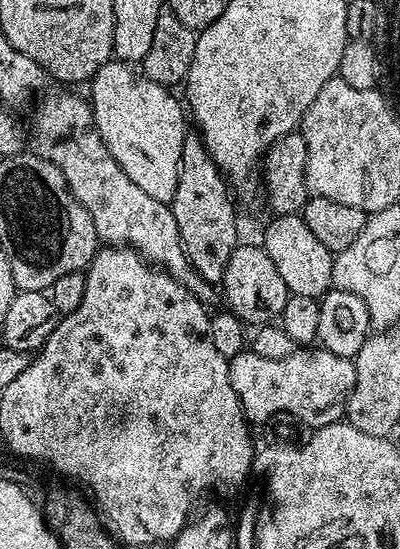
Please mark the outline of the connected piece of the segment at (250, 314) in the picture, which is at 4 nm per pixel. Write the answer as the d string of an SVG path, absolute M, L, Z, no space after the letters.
M238 244L235 251L231 251L231 259L227 259L227 271L223 271L223 279L219 282L219 289L225 292L225 301L228 312L235 314L239 320L244 321L246 326L260 327L276 322L280 318L283 307L287 307L289 288L283 283L275 263L271 263L271 255L260 245Z

